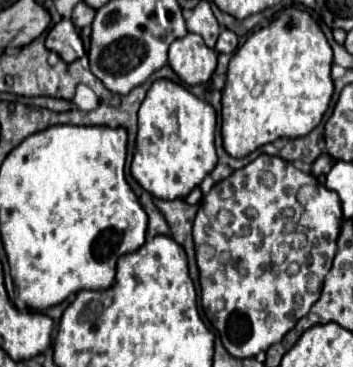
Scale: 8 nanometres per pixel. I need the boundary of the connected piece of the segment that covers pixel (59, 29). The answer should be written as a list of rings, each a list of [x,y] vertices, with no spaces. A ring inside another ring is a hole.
[[[69,19],[59,21],[49,31],[45,45],[47,45],[47,49],[59,53],[61,59],[67,61],[67,63],[73,63],[73,61],[77,61],[77,59],[81,59],[85,55],[83,41],[77,35],[77,31],[75,31],[75,27],[73,27],[73,23]]]

